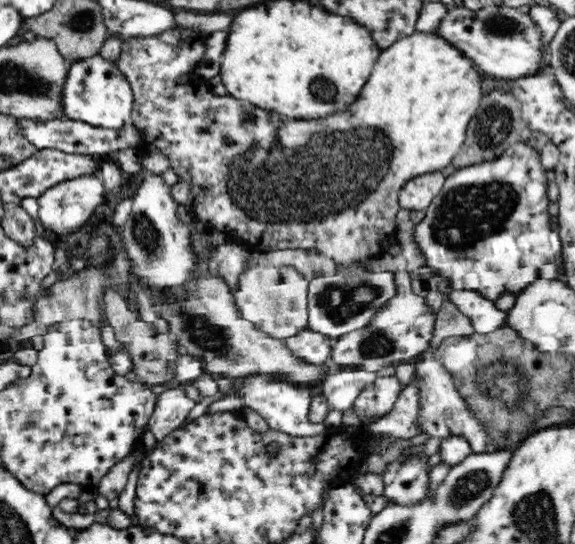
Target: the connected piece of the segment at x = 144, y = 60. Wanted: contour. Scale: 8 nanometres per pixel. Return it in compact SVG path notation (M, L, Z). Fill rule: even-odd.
M176 25L172 31L164 31L164 33L152 38L126 38L122 43L122 51L114 62L126 76L133 89L134 102L131 124L140 134L140 141L134 148L138 157L143 160L154 154L161 155L168 160L169 169L176 172L179 181L191 186L193 217L207 228L219 230L225 235L228 234L238 243L250 247L251 251L255 253L266 253L281 249L315 248L318 253L332 258L336 264L352 264L355 261L370 259L386 252L392 244L398 243L396 217L400 209L399 193L402 186L409 179L425 173L440 172L440 169L444 169L452 163L454 155L460 151L460 147L466 139L468 123L479 111L480 101L486 95L482 91L484 73L462 50L451 44L450 41L445 40L438 32L426 33L416 30L412 35L398 39L386 48L386 51L380 53L378 61L374 64L372 75L368 78L368 83L364 85L358 101L352 105L352 109L348 113L330 115L330 117L320 119L320 121L318 119L316 121L294 121L294 119L288 119L282 115L278 117L278 113L248 105L243 100L238 100L229 94L215 95L207 85L194 87L187 80L182 80L194 71L200 63L205 51L204 43L207 36L207 34L198 34L190 28L186 29Z

